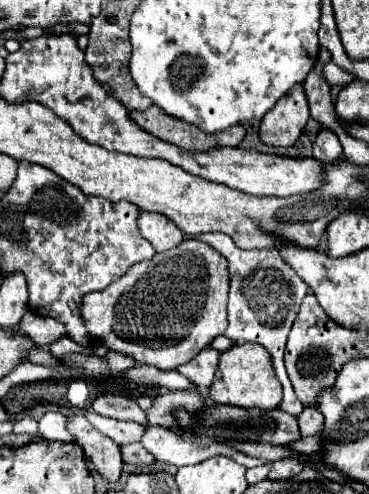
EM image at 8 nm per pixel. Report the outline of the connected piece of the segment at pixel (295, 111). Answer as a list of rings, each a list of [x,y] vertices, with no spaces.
[[[302,85],[292,87],[260,123],[260,141],[270,147],[290,147],[302,135],[306,121],[310,119],[308,101]]]

